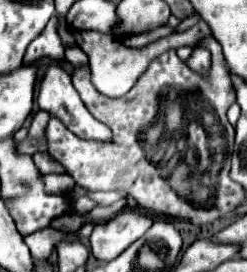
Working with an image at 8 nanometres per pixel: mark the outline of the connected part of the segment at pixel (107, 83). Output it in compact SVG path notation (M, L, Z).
M201 19L197 25L193 25L191 29L183 31L183 33L175 33L175 35L169 35L169 37L163 37L155 43L149 43L145 47L127 47L123 45L119 39L111 37L111 35L103 35L103 33L97 33L97 31L75 31L75 41L77 45L87 53L89 57L89 65L91 65L91 77L93 77L93 85L105 93L107 97L121 97L125 95L133 85L135 81L145 73L149 61L153 61L153 57L157 57L161 51L167 51L167 49L179 49L181 45L195 45L197 41L203 41L205 37L211 37L211 29L209 25Z

